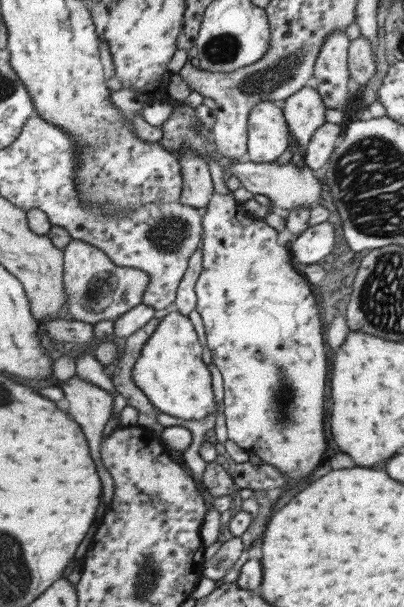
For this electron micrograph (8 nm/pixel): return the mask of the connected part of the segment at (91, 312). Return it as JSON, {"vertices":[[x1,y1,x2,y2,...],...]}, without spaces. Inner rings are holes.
{"vertices":[[70,239,62,250,62,278,66,295,65,311,75,321,83,321,92,326,103,319,114,322,132,307,141,304,142,295,149,283,149,276,140,269,113,264,100,249]]}

